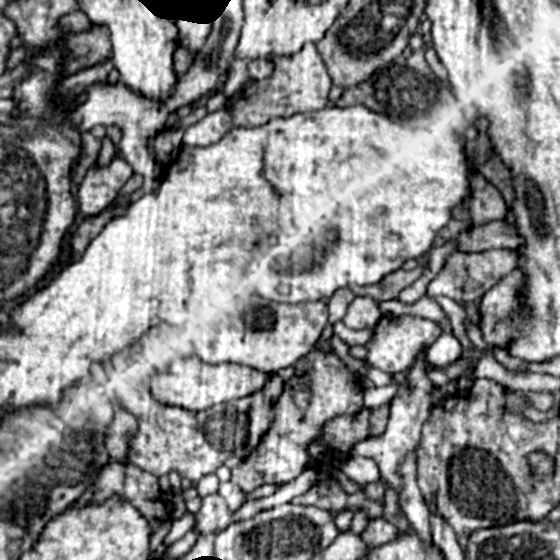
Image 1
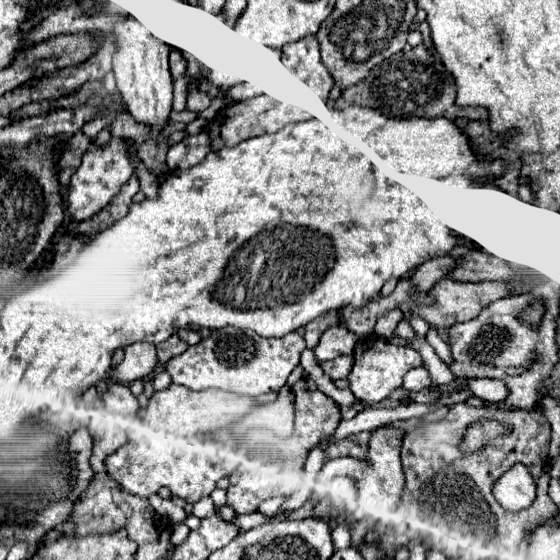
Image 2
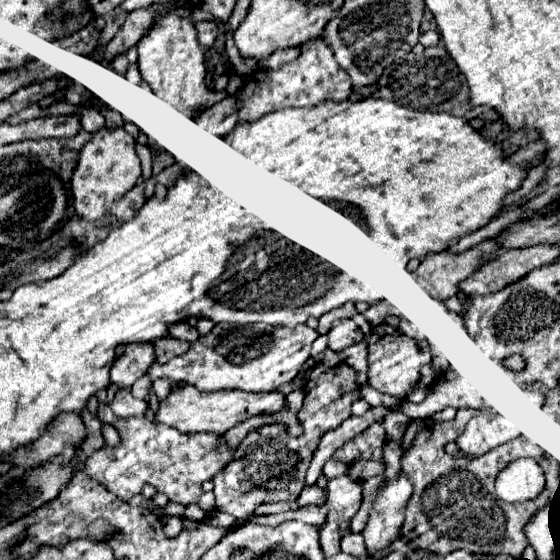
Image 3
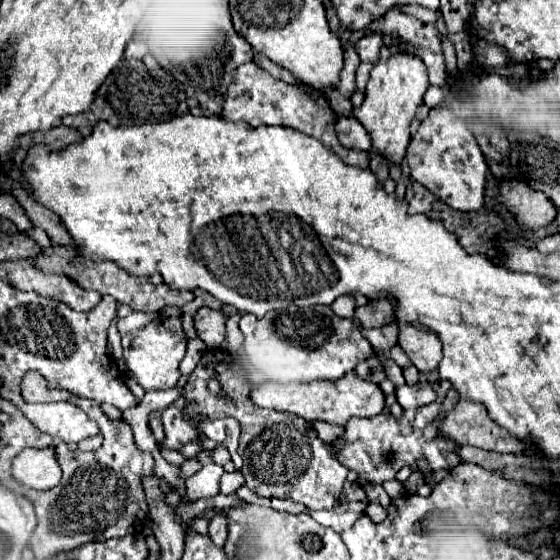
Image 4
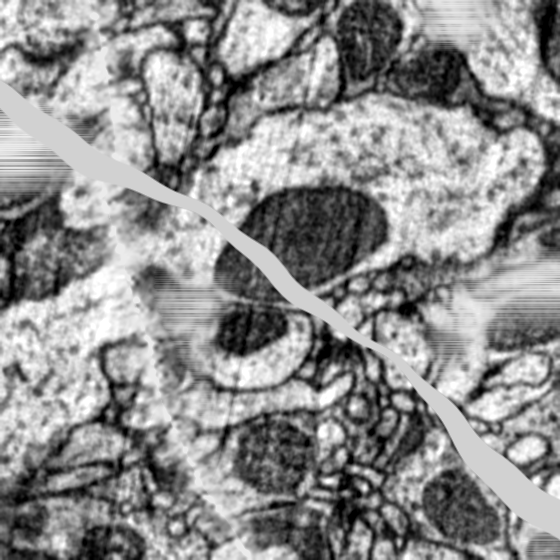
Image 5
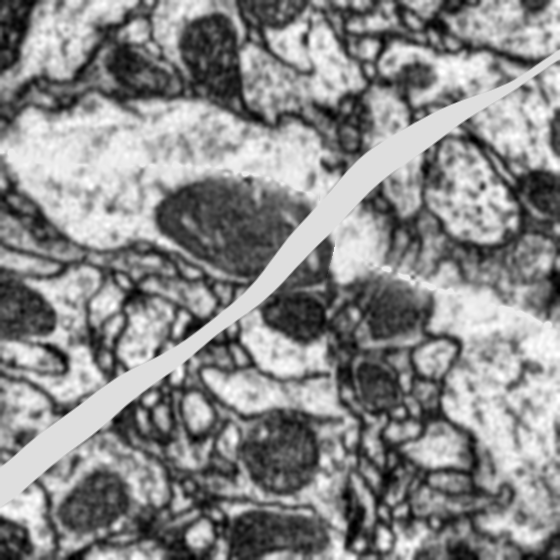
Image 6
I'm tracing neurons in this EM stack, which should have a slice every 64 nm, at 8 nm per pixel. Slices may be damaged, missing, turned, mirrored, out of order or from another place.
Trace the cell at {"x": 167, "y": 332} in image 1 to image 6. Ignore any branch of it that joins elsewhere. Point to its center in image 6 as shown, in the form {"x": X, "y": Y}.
{"x": 430, "y": 362}

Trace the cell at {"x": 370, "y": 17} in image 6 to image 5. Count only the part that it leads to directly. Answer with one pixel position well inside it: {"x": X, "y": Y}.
{"x": 170, "y": 7}

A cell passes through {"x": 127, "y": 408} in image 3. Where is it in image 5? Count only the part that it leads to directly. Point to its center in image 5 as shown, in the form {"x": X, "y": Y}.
{"x": 145, "y": 418}

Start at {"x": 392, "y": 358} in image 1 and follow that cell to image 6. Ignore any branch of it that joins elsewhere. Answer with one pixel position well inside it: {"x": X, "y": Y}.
{"x": 149, "y": 318}

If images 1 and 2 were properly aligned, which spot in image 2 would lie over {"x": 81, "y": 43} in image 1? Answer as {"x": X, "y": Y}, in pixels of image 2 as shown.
{"x": 80, "y": 37}

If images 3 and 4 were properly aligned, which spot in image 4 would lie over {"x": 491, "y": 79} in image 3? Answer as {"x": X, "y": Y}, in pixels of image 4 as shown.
{"x": 76, "y": 89}

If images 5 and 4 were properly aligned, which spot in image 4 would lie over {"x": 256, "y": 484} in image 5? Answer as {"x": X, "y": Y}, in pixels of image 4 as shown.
{"x": 294, "y": 481}

